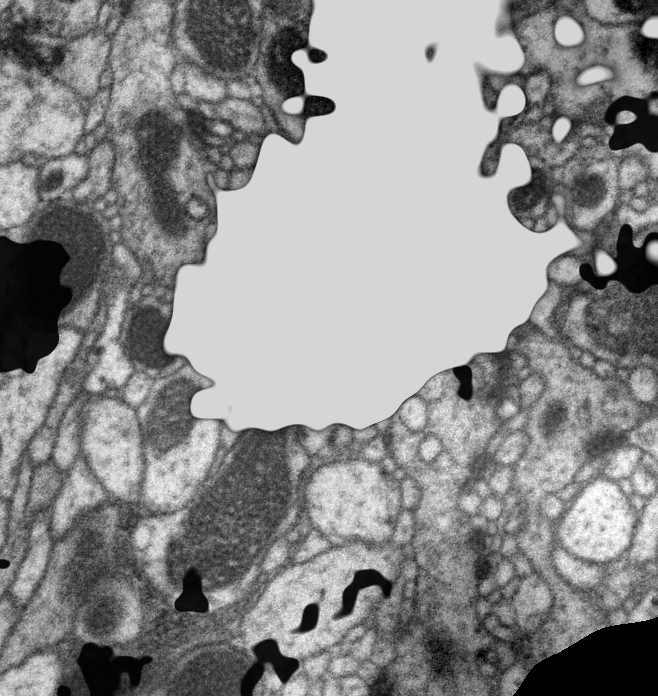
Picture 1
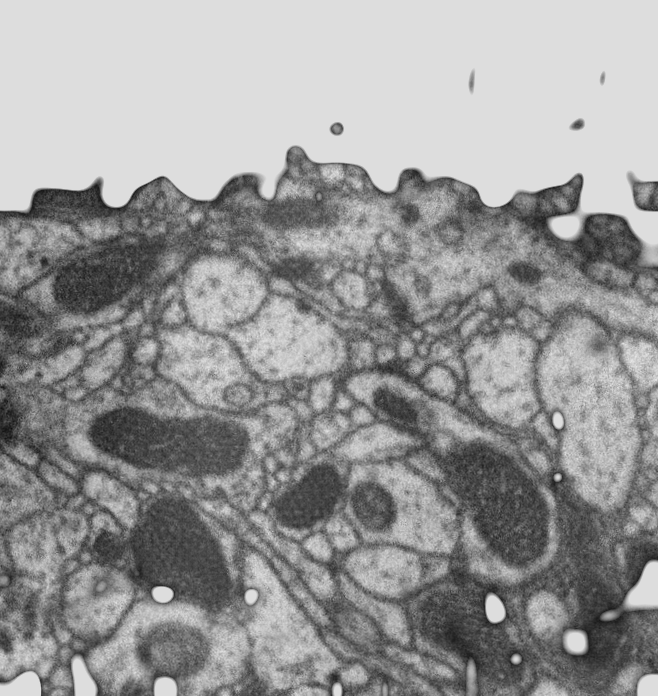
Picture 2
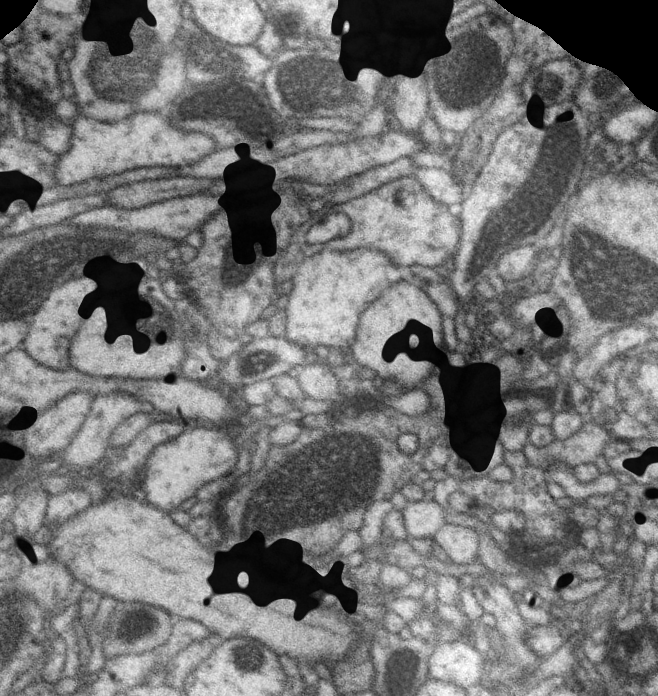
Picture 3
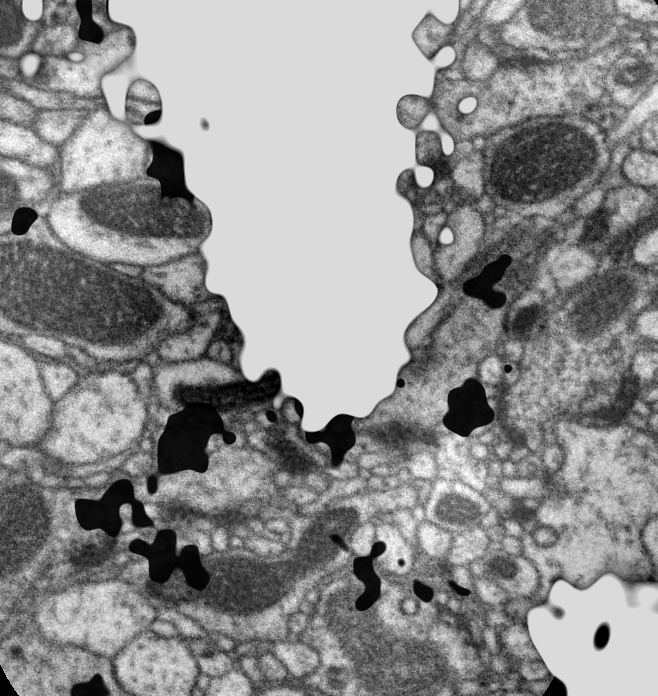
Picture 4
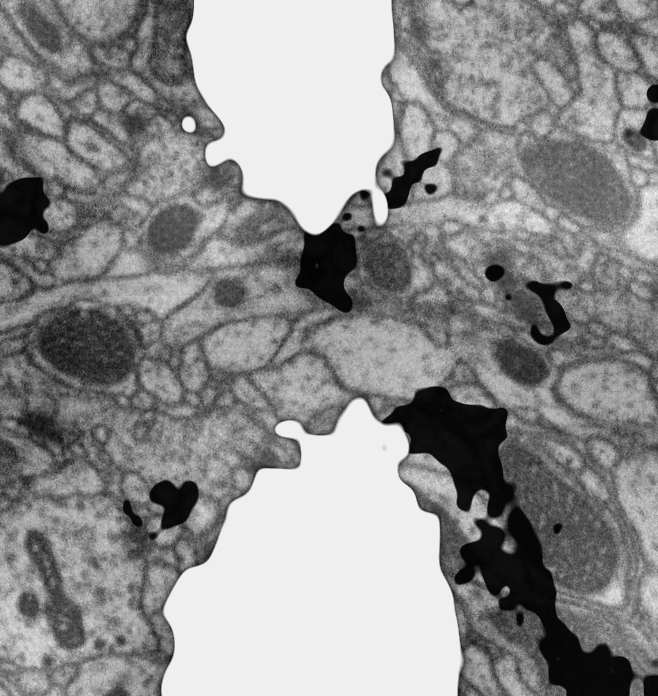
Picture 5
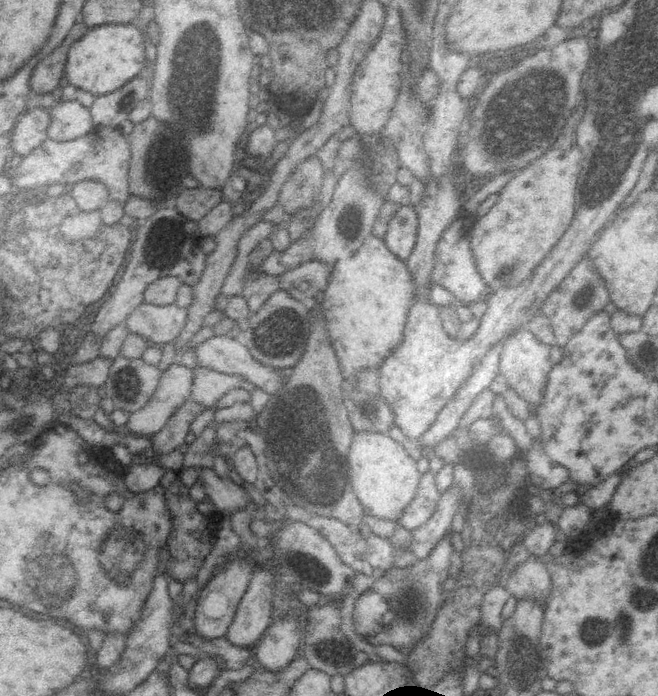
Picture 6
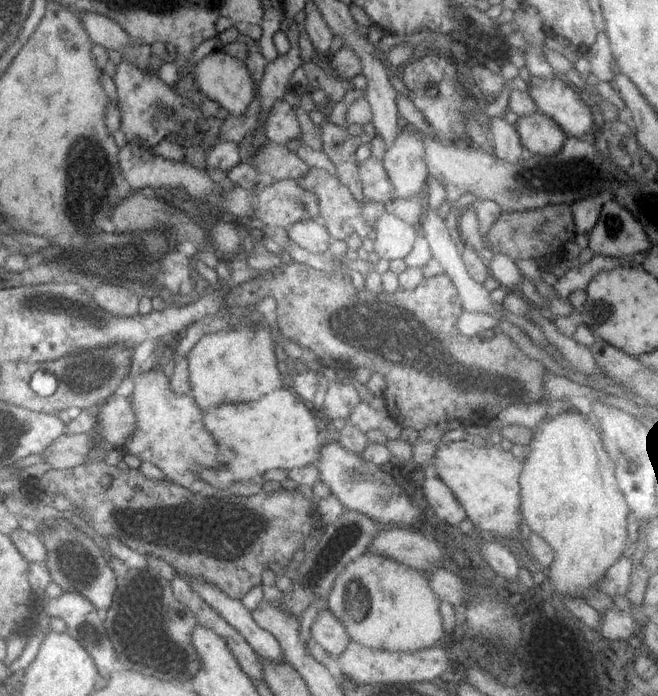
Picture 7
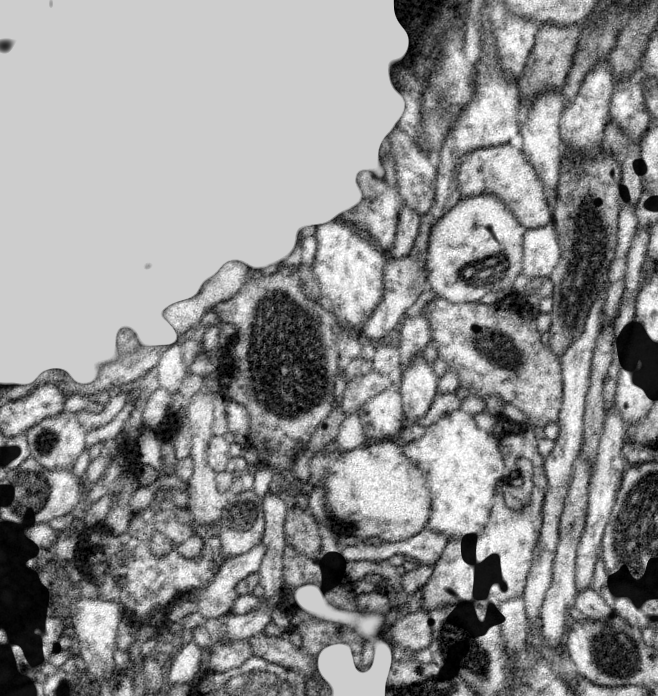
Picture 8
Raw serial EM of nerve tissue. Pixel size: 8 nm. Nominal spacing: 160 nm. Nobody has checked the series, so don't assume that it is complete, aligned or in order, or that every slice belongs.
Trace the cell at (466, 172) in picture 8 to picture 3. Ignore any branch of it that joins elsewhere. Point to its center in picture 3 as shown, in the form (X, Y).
(56, 319)

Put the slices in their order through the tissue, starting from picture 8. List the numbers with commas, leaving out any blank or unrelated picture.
8, 3, 7, 2, 1, 4, 5, 6

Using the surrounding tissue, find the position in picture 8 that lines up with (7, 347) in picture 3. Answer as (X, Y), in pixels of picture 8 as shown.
(519, 120)

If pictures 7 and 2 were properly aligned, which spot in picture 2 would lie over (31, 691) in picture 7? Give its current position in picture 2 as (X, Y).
(57, 615)

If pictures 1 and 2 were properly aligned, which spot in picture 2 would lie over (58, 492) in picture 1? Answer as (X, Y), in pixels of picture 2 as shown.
(408, 651)

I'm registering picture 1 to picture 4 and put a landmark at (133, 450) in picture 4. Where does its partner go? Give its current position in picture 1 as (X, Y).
(392, 494)

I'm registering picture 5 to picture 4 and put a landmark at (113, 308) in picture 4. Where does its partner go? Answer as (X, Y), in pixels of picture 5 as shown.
(514, 470)

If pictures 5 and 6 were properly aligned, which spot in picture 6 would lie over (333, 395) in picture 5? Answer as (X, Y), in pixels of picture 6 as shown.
(414, 364)

